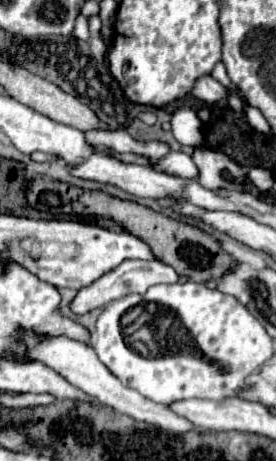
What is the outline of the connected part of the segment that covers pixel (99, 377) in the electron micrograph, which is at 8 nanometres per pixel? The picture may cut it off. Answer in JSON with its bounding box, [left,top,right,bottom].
[24,332,202,436]

